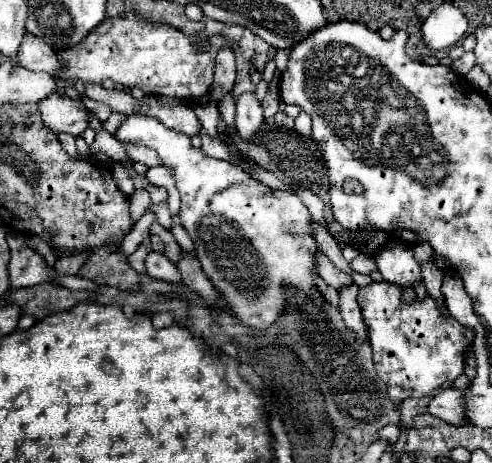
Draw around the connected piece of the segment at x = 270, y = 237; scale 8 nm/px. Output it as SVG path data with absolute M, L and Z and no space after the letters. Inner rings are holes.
M129 115L121 127L115 131L119 141L129 141L137 145L147 145L157 151L161 163L171 171L177 191L181 195L181 225L189 233L195 243L197 259L203 267L203 273L211 279L213 287L221 293L221 297L231 307L233 315L251 329L267 329L279 315L283 315L283 307L289 303L291 289L299 291L301 297L321 303L321 291L315 283L319 277L317 273L317 255L319 245L311 235L313 219L309 209L301 203L301 199L289 191L269 189L257 179L253 179L241 167L233 167L227 161L213 159L205 155L199 147L191 145L191 137L185 133L171 131L163 127L157 119L149 119L145 115Z

